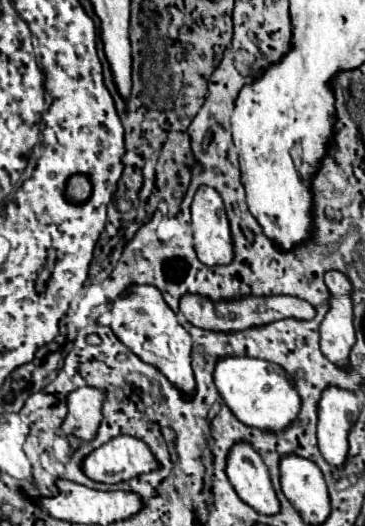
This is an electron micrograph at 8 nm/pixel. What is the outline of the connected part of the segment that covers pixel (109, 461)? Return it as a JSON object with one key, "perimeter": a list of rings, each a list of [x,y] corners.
{"perimeter":[[[119,435],[93,449],[83,459],[81,469],[89,479],[111,485],[157,469],[157,461],[141,439]]]}

